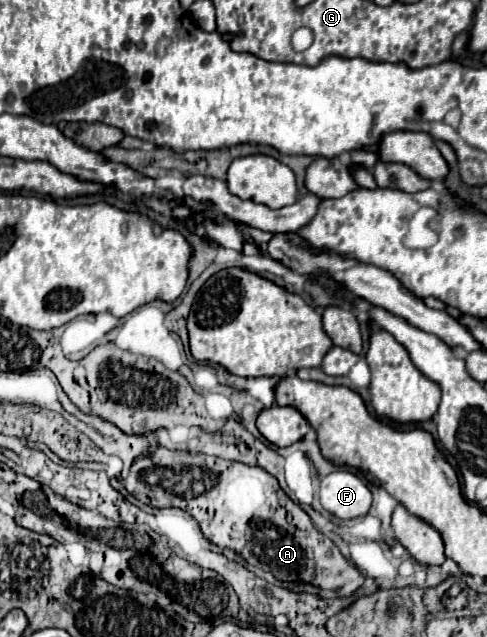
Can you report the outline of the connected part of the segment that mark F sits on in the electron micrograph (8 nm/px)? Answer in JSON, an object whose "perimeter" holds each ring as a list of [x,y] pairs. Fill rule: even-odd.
{"perimeter":[[[335,471],[321,481],[321,505],[339,519],[355,519],[369,513],[373,495],[351,471]]]}

